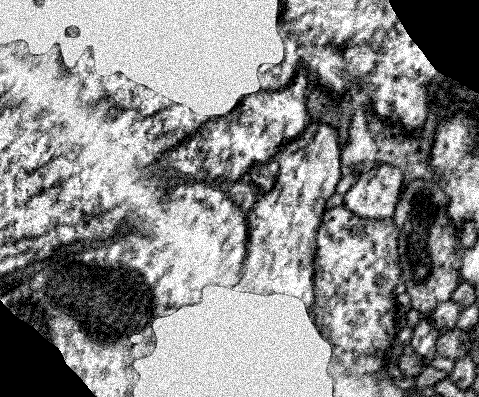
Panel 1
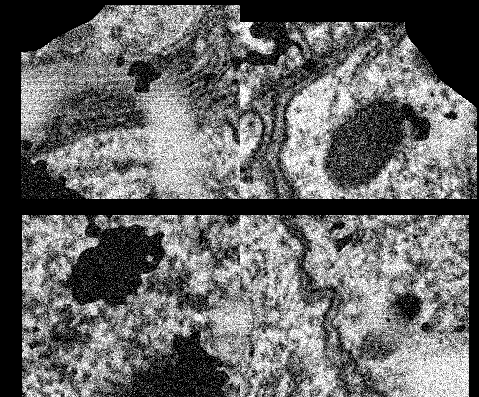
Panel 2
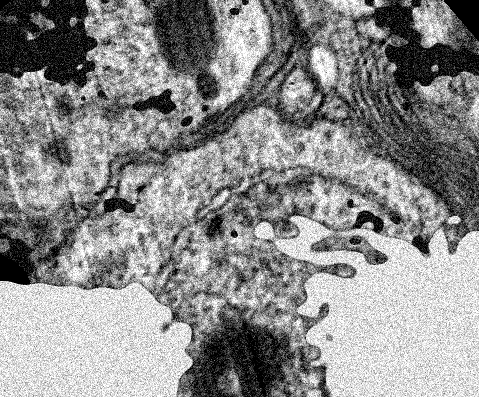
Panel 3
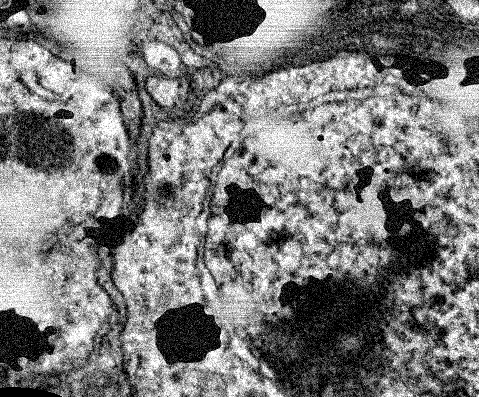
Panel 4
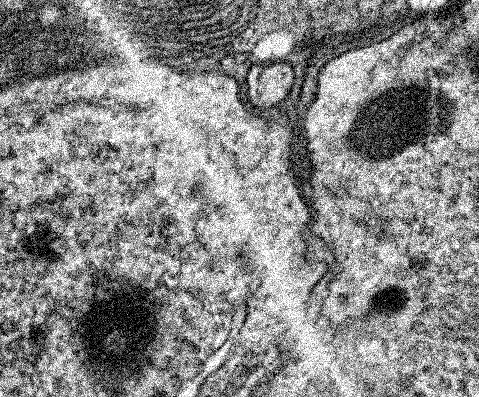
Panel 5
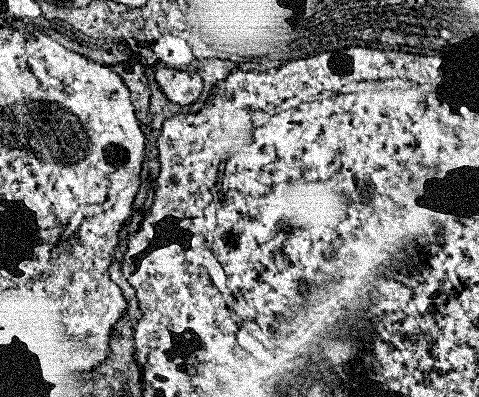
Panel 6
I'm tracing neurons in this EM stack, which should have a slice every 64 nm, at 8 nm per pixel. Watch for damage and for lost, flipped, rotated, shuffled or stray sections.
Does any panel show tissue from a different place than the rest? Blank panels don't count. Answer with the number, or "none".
1

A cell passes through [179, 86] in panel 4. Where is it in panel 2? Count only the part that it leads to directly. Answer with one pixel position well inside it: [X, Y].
[240, 138]

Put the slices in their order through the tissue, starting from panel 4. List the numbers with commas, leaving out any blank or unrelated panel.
4, 6, 3, 5, 2

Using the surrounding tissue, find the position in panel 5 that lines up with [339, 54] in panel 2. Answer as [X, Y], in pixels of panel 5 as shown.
[386, 31]

